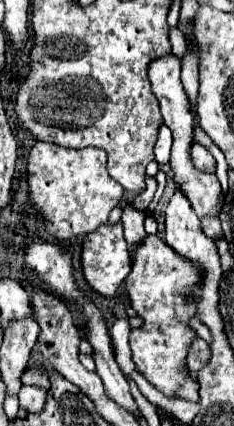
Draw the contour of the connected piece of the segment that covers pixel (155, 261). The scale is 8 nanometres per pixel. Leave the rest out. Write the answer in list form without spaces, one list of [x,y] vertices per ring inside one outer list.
[[[148,235],[142,245],[138,245],[132,263],[132,277],[126,281],[130,303],[136,313],[144,319],[144,327],[132,329],[130,349],[132,361],[138,371],[166,397],[186,399],[198,403],[198,383],[190,377],[186,367],[186,353],[196,337],[188,327],[188,319],[196,315],[196,307],[184,301],[184,291],[198,289],[200,269],[182,261],[158,235]]]

